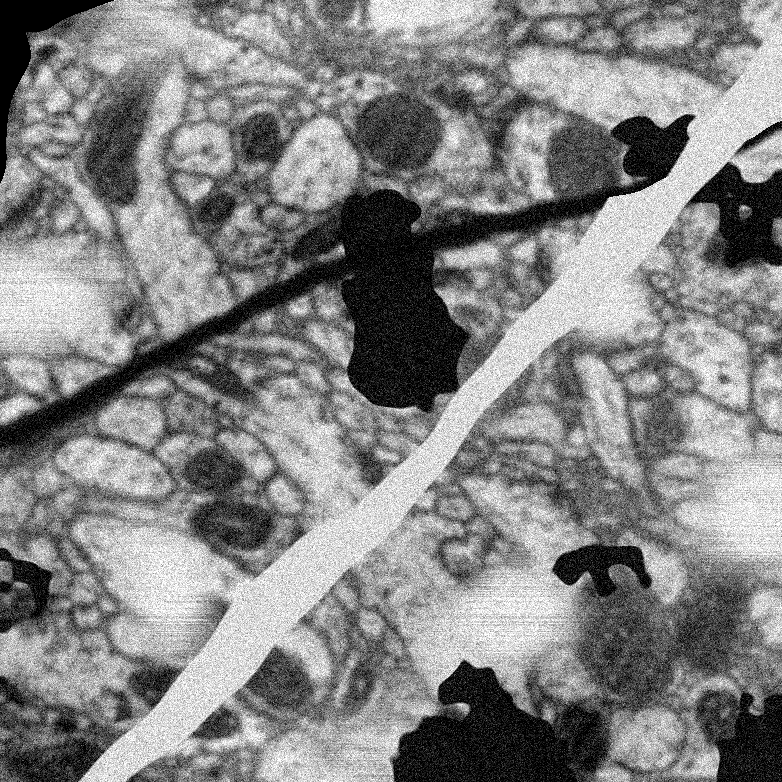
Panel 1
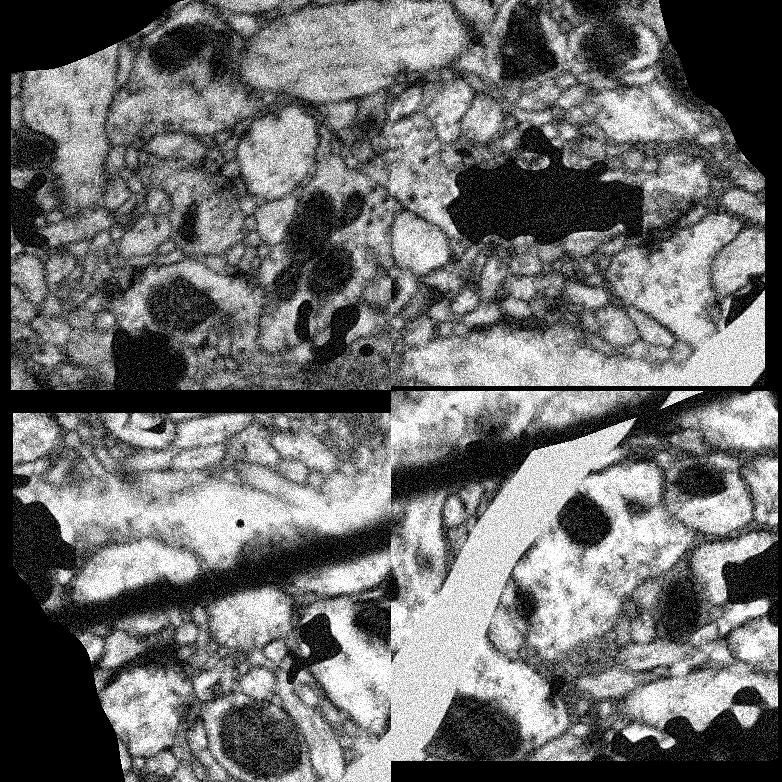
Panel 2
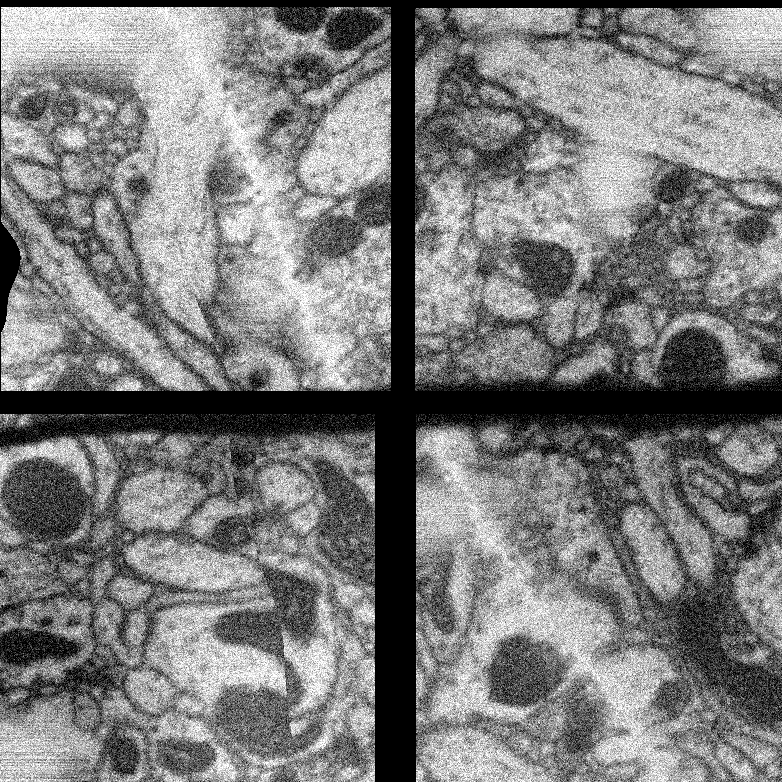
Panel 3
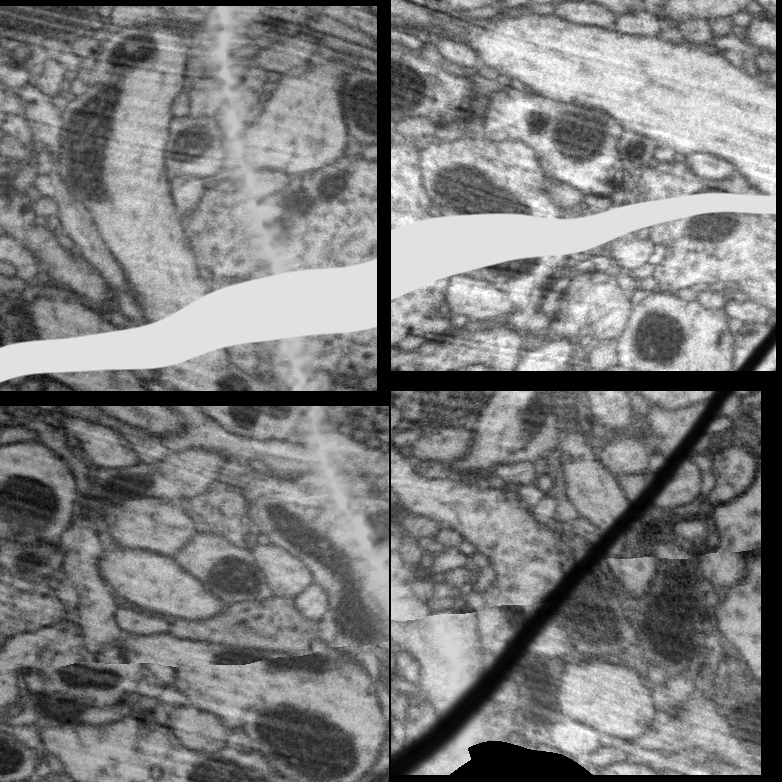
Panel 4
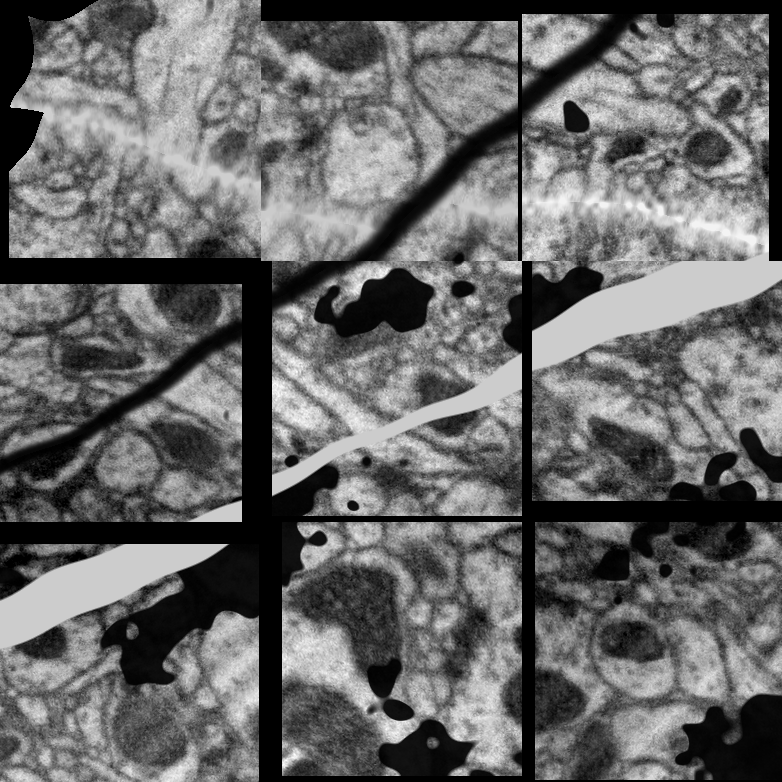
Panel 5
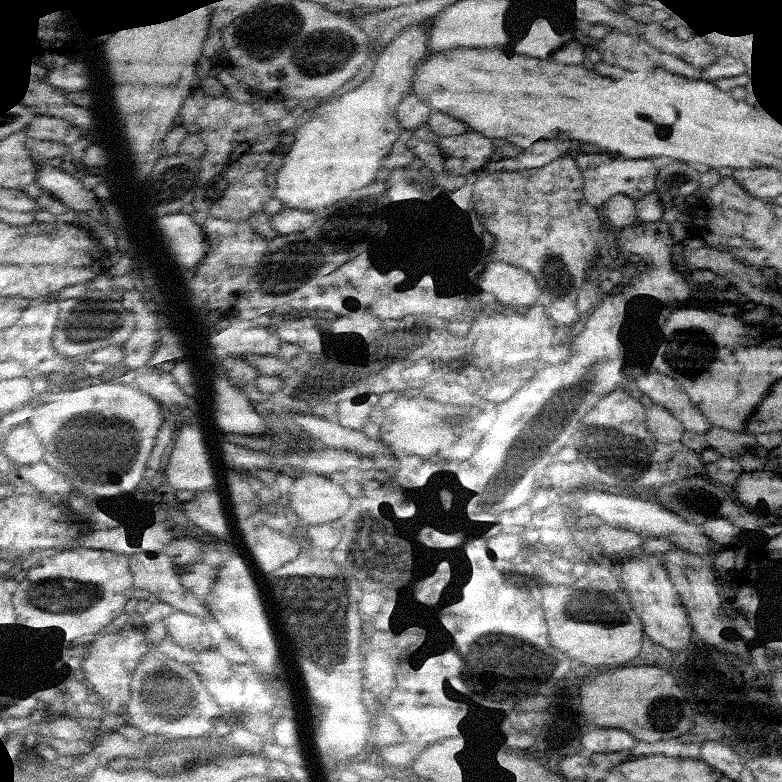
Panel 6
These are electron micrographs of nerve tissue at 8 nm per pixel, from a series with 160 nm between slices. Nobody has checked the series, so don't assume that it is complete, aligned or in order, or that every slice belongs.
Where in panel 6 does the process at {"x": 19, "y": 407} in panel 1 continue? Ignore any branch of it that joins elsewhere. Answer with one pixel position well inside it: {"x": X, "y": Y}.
{"x": 103, "y": 436}

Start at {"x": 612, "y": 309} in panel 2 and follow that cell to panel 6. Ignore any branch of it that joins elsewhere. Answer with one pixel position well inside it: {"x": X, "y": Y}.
{"x": 662, "y": 425}

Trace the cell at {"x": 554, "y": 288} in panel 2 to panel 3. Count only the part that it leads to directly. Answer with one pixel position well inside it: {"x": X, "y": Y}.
{"x": 539, "y": 229}

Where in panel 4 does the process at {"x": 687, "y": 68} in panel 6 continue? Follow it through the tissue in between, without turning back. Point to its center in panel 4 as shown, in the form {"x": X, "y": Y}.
{"x": 582, "y": 11}

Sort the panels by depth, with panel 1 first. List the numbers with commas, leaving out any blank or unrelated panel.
1, 4, 3, 6, 5, 2

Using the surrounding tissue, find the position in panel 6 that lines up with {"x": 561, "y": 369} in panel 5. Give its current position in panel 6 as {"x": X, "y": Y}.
{"x": 547, "y": 376}

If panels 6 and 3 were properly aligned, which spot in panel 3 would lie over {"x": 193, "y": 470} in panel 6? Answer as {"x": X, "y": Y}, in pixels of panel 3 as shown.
{"x": 146, "y": 522}

